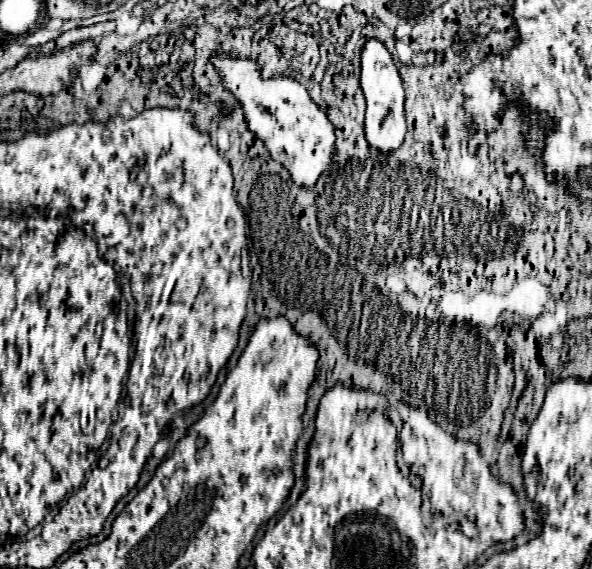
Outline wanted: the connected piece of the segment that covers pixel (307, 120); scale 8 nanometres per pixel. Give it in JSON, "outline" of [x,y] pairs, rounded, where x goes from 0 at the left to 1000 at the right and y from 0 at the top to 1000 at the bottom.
{"outline":[[[365,91],[355,98],[355,112],[372,130],[378,155],[405,179],[419,228],[449,253],[456,274],[490,302],[500,323],[530,327],[537,309],[551,302],[561,285],[564,225],[557,211],[551,211],[551,200],[527,183],[520,158],[486,134],[443,137],[443,116],[426,102]]]}

